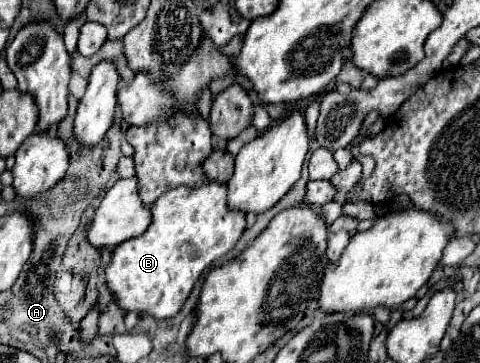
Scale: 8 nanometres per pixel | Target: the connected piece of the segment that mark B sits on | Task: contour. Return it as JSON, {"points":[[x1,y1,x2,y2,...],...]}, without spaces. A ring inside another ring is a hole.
{"points":[[204,182,200,188,186,188,186,186,172,188,150,206,150,212,152,212,152,222,148,230,142,236,122,242,120,246,114,248,112,260,106,266,106,286,124,312,136,312,140,316,148,314,156,320,164,320,176,316,176,312,184,306,200,274,208,266,212,266,212,262,216,262,236,246,236,242,244,232,246,216,228,210,226,184,218,182]]}

